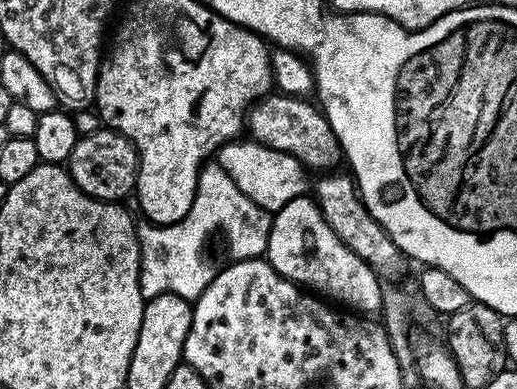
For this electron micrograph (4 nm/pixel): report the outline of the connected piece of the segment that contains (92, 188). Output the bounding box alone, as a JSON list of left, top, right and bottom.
[68,129,138,203]

